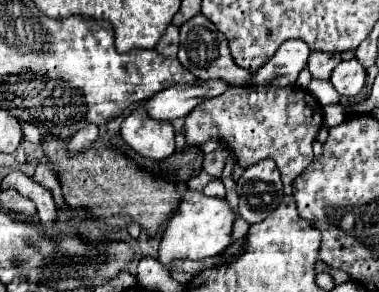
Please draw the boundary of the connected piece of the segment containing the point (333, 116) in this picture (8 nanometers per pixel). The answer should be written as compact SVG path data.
M330 104L324 106L324 126L334 128L346 120L346 110L342 104Z

